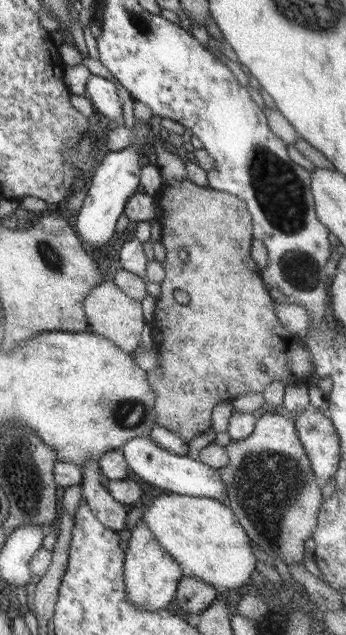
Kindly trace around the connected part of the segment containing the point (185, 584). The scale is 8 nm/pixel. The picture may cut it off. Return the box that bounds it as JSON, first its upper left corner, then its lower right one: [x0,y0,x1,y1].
[173,575,219,613]

